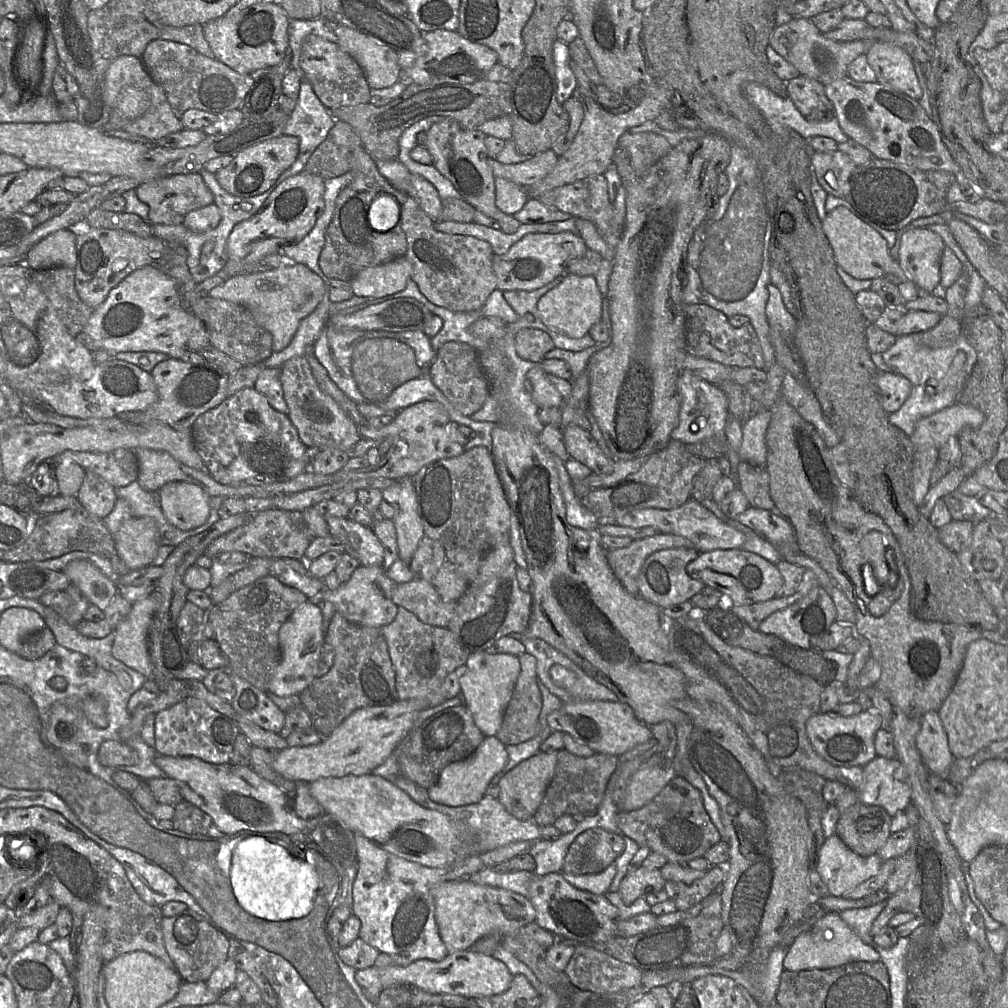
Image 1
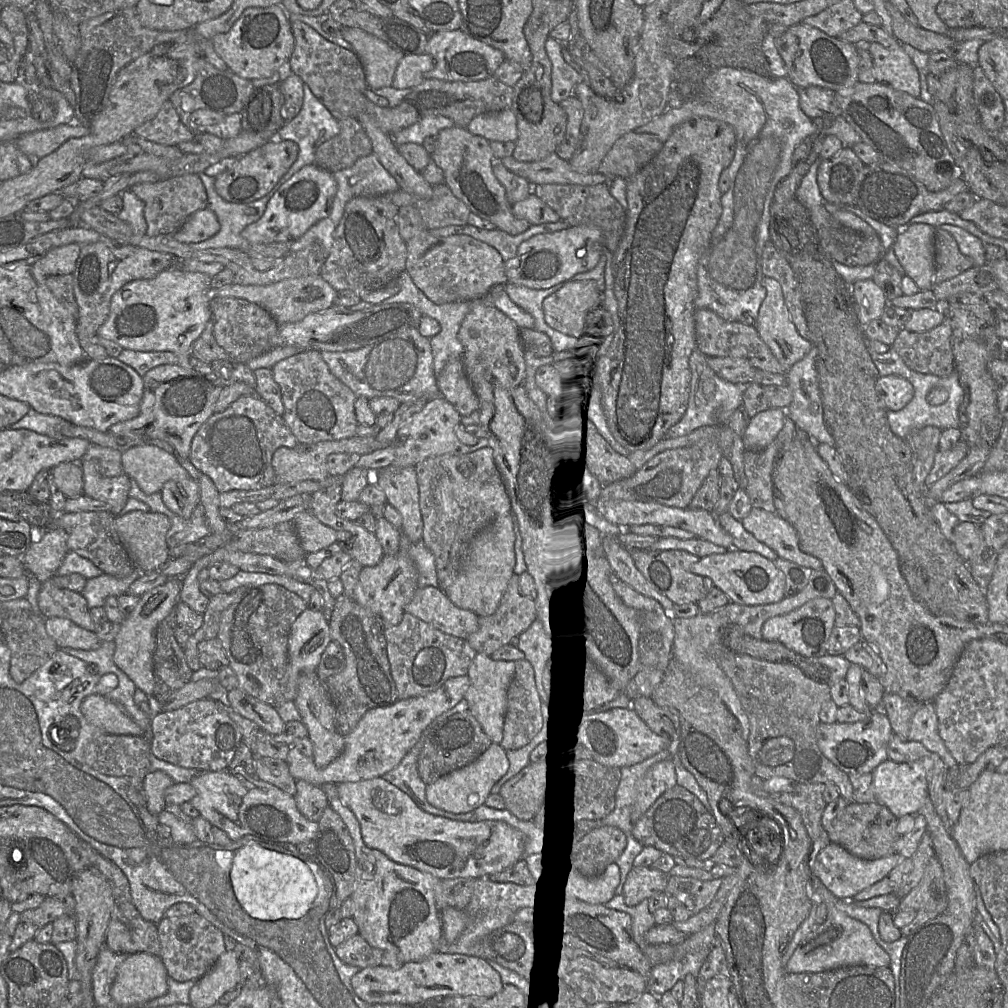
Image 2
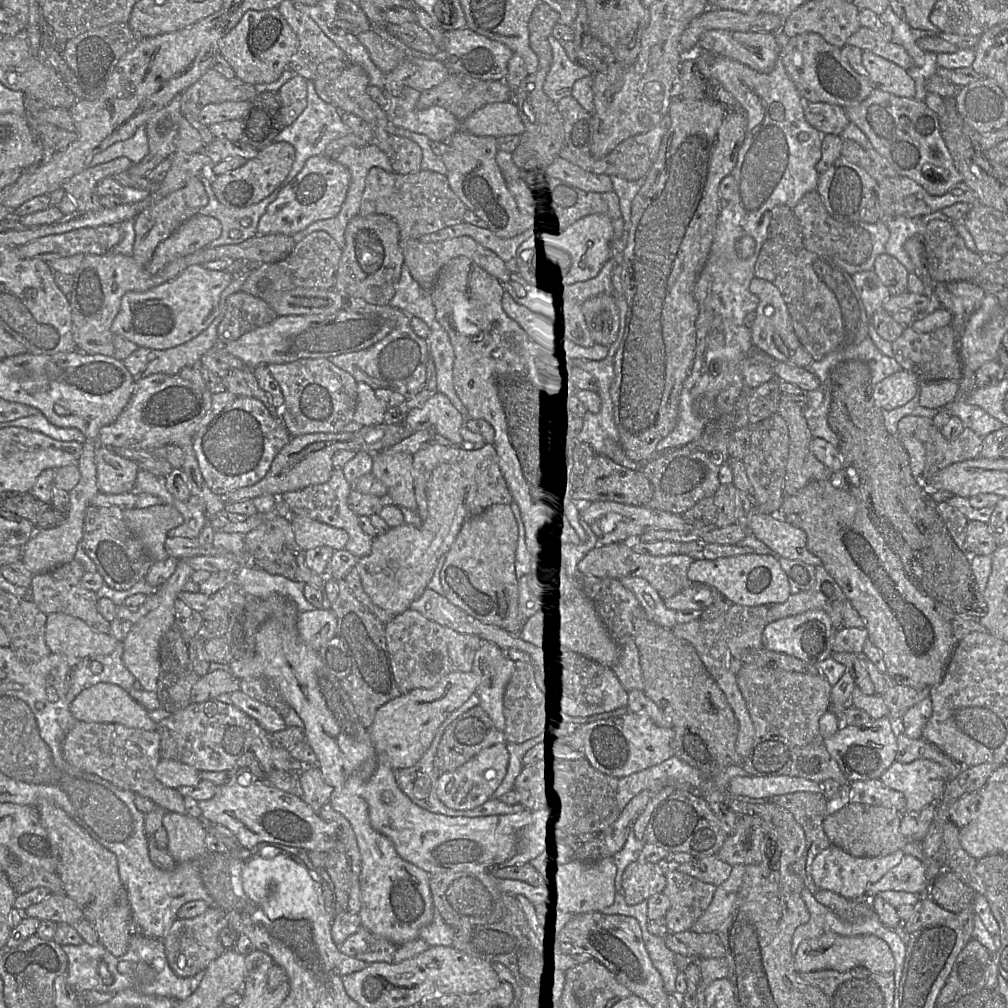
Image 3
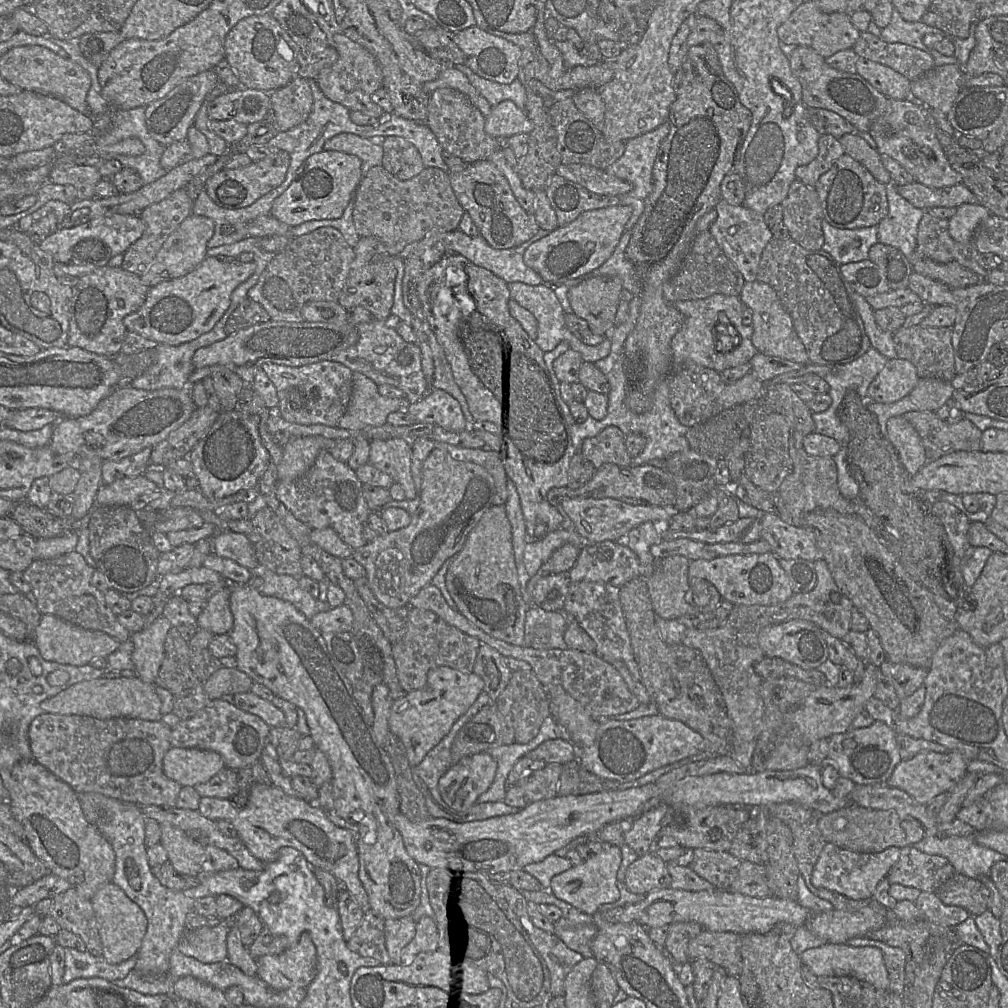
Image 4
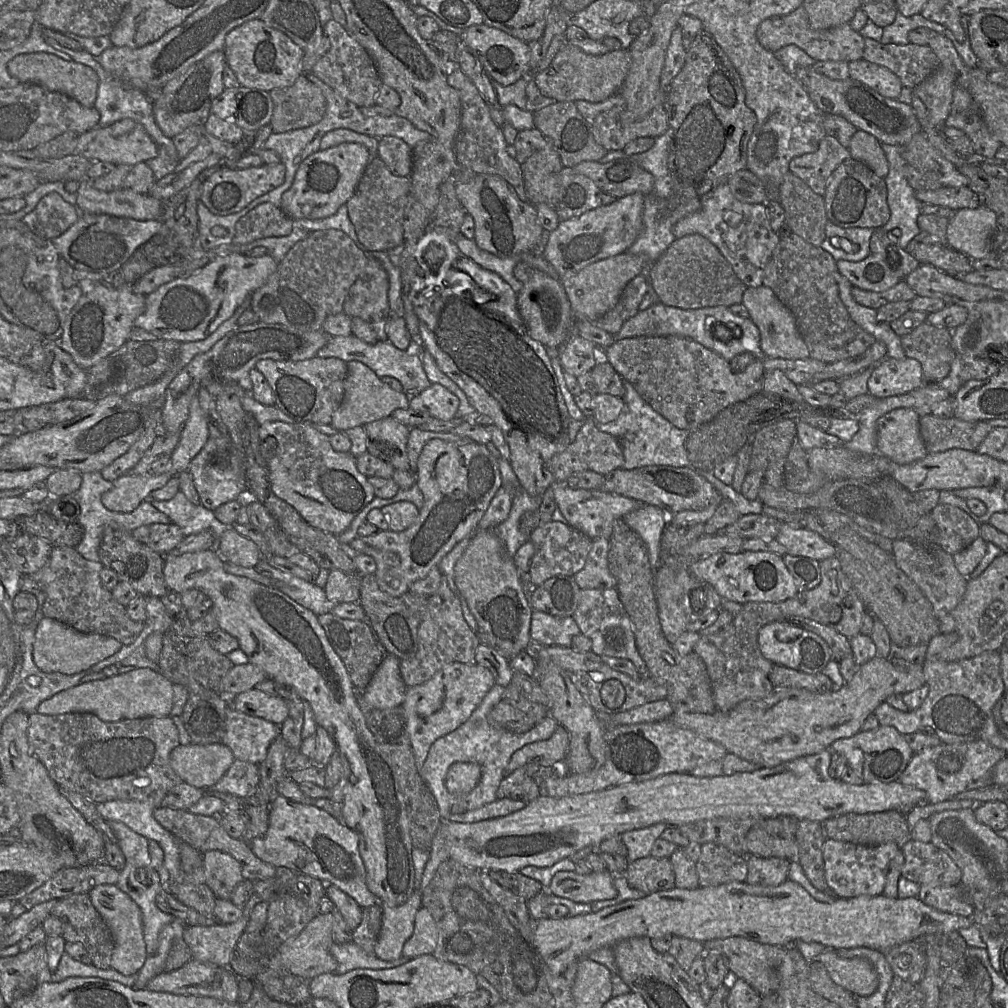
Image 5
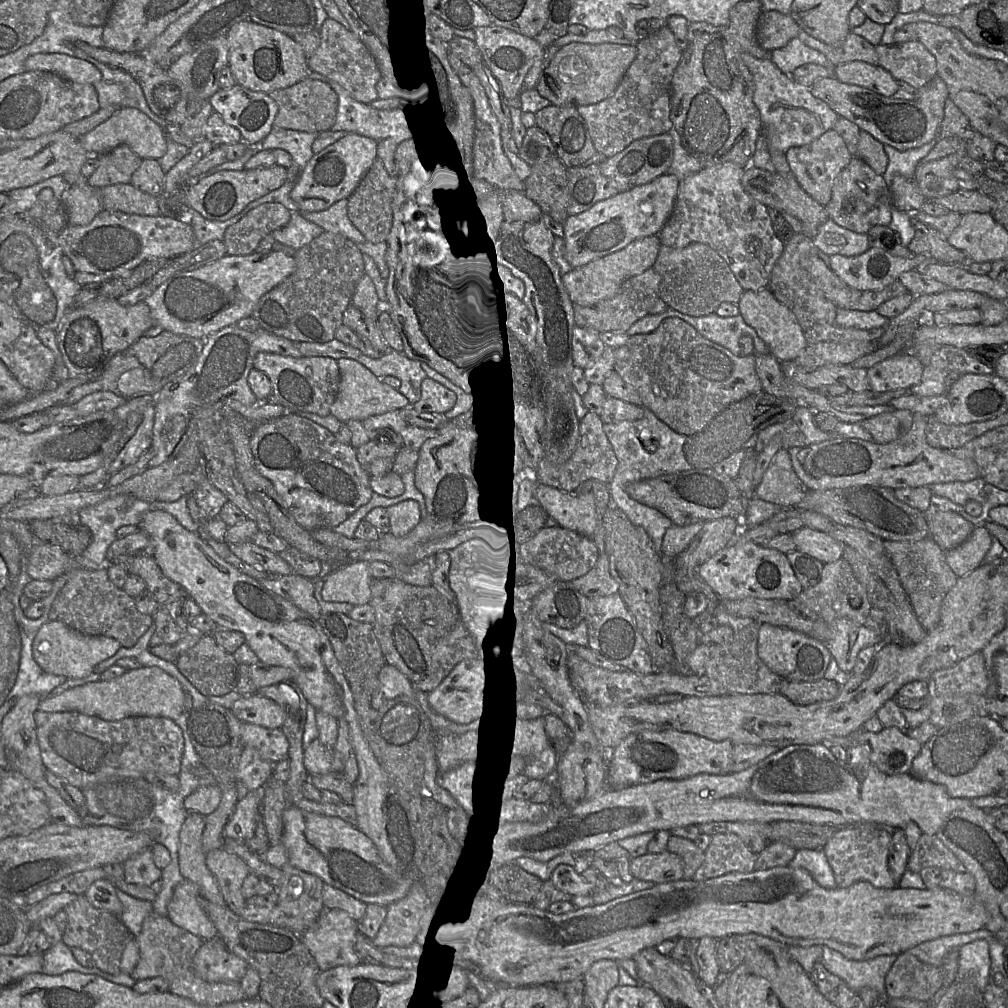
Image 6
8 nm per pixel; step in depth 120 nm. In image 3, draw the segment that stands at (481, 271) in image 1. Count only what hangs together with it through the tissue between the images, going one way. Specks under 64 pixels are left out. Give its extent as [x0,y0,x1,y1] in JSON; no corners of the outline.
[401,236,511,291]

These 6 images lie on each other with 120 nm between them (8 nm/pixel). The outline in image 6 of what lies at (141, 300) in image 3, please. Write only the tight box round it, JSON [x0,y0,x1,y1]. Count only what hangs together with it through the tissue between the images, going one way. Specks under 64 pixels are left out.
[144,251,295,339]

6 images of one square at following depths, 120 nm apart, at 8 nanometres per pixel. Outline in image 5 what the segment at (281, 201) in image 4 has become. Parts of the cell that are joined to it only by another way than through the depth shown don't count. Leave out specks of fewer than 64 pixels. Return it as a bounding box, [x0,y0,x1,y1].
[281,142,373,220]

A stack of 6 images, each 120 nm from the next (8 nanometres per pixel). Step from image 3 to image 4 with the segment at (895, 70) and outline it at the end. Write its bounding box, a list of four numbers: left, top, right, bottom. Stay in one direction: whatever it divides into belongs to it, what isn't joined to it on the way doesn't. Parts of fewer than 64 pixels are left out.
[856,57,911,99]

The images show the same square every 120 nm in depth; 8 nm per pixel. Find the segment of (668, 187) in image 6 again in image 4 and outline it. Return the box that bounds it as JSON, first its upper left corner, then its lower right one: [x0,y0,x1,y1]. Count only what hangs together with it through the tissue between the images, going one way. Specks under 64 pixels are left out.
[524,204,631,286]

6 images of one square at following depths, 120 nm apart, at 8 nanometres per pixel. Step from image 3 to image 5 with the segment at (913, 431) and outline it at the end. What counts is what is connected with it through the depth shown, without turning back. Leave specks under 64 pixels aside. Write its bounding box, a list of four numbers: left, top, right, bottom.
[919,414,993,453]

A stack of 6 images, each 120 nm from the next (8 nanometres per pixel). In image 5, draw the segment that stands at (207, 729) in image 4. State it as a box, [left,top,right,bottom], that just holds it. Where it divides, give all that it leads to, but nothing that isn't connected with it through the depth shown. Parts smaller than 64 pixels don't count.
[221,703,280,765]

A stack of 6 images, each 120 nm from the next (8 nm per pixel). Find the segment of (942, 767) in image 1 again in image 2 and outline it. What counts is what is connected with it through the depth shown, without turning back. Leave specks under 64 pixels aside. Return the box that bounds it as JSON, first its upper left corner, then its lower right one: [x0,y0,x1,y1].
[908,702,958,769]

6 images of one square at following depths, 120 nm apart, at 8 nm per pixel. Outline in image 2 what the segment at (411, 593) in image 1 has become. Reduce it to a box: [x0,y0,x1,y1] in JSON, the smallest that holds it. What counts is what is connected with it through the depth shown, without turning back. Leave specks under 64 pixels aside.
[405,586,480,639]

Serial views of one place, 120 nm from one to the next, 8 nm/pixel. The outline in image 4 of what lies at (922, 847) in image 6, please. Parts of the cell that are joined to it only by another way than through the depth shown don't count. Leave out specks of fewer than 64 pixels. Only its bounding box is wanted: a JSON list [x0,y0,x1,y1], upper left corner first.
[886,845,955,892]

